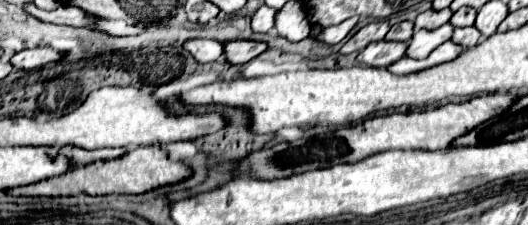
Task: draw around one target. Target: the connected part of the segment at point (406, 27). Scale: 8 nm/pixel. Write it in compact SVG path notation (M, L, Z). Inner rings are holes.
M402 21L398 25L392 25L386 39L388 41L410 41L414 35L414 25L412 21Z

